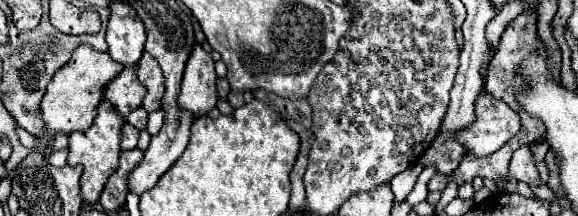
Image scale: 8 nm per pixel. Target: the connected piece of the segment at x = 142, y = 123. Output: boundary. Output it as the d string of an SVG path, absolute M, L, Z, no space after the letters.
M138 107L134 113L130 113L128 115L128 119L126 119L130 125L134 125L136 129L146 129L146 123L148 123L148 111L146 109L142 109L142 107Z

